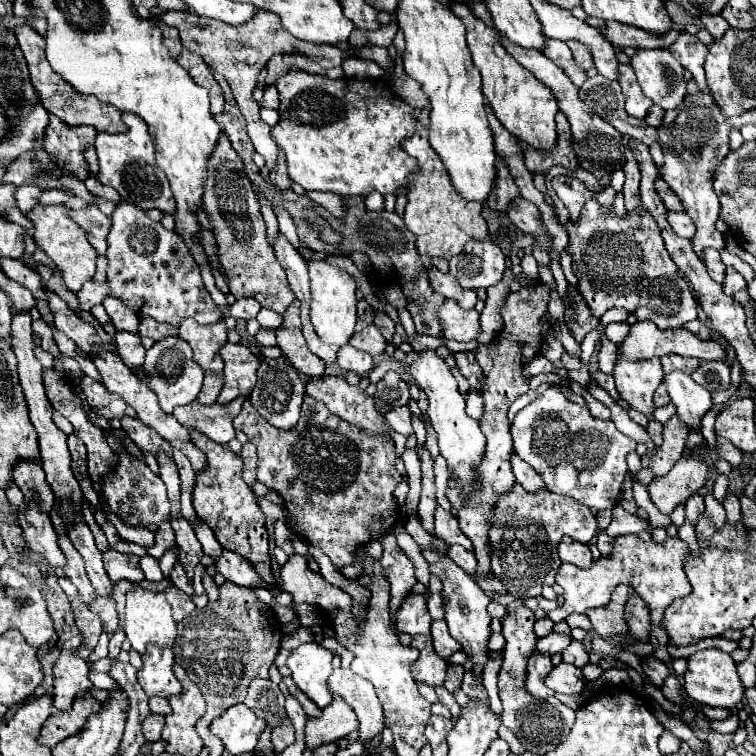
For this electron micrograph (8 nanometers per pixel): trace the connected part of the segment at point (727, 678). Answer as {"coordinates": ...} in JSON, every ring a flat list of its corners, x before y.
{"coordinates":[[706,648,690,654,686,660,688,660,688,668,684,672,684,690,692,700,696,700,698,704,710,704,728,710,732,710,738,702,742,702,744,688,740,684,740,678,736,674,736,664,732,662,730,654,718,648]]}

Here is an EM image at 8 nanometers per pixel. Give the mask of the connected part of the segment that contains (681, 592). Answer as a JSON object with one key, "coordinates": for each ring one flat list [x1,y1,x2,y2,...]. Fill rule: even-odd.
{"coordinates":[[620,536,616,538,612,558,598,558,590,568,578,568,570,564,562,564,558,570,556,582,564,590,564,604,546,616,556,624,566,620,570,614,586,614,590,608,600,608,610,602,610,594,618,584,628,584,636,590,636,594,646,602,650,610,652,624,662,626,664,610,676,598,688,596,692,586,684,574,684,564,690,552,688,546,680,538,668,538,666,544,658,546,656,542,642,542,638,536]]}

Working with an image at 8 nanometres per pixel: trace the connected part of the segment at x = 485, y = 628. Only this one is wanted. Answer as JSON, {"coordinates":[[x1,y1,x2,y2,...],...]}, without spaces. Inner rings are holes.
{"coordinates":[[408,516,408,524,406,524,406,532,418,542,418,546,422,548,422,554,426,558,426,562,430,564,430,572,440,576,444,580,444,594,448,596,448,606,446,606,446,624,450,628,450,634,462,644,462,650,466,652,468,658,472,658,472,664,474,664,474,674,482,680,482,670,484,670,484,664,490,656,490,648,488,648,488,640,492,636,492,630,490,630,490,614,486,610,486,606,490,604,490,598,476,586,476,582,472,580,472,576,468,574,462,574,462,570,458,570,458,566,450,564,448,560,448,546,444,542,438,542,438,538,434,538,432,534,428,534,420,520,414,516],[430,546,436,546,436,550,432,550]]}

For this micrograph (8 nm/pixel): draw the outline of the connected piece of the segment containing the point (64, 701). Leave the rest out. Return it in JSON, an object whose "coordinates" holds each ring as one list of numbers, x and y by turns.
{"coordinates":[[80,634,66,640,52,668,52,676,54,676,52,702,58,712,70,710,76,692,92,688,92,682,88,678,88,670,90,670,88,664,74,654,74,648,78,648,80,642,82,642]]}

